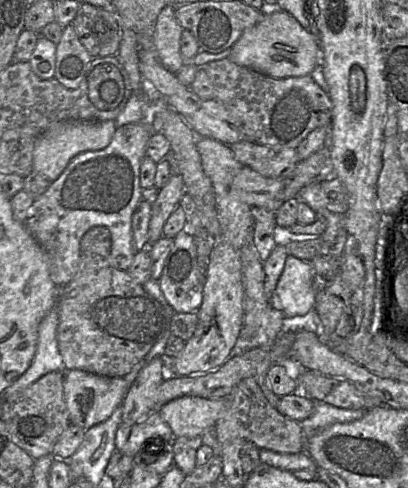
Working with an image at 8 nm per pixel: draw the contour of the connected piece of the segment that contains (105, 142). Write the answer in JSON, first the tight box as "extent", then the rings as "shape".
{"extent":[33,121,116,181],"shape":[[[56,121],[38,138],[33,150],[33,170],[55,181],[73,157],[85,151],[104,149],[109,145],[116,130],[115,121]]]}

